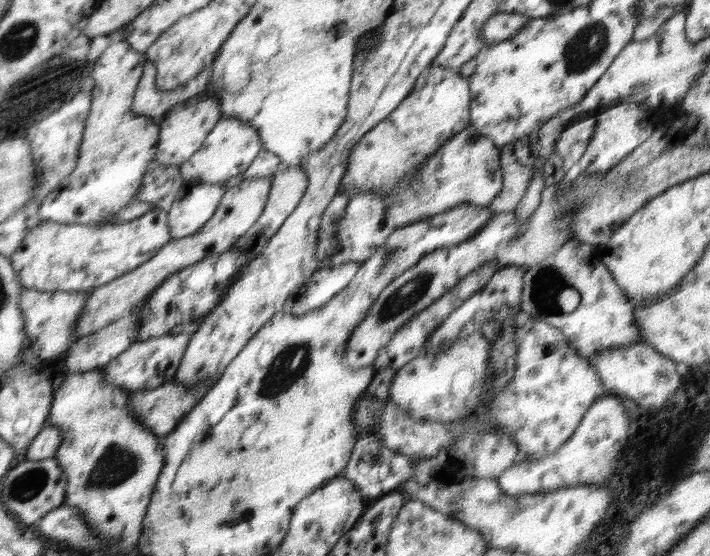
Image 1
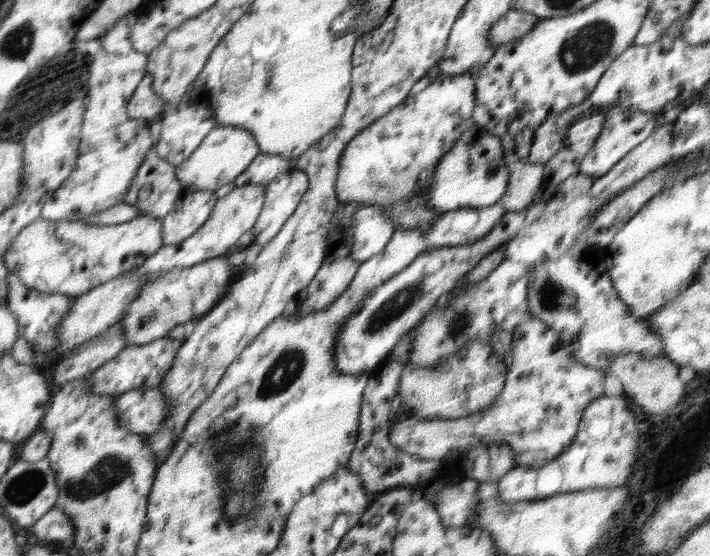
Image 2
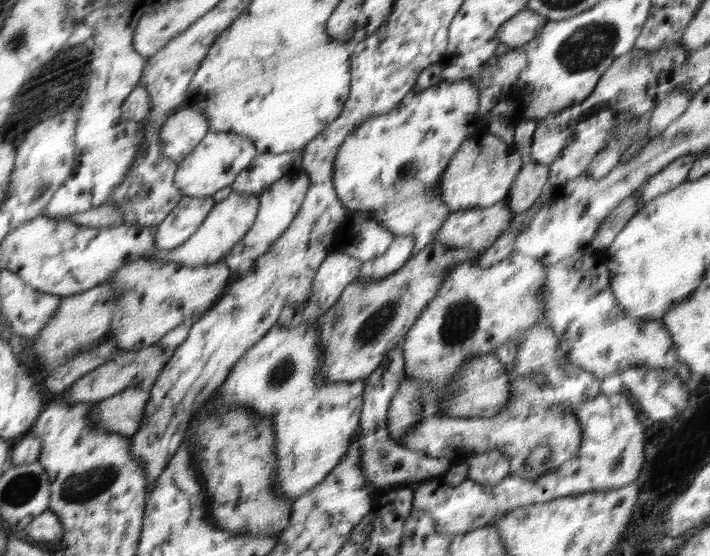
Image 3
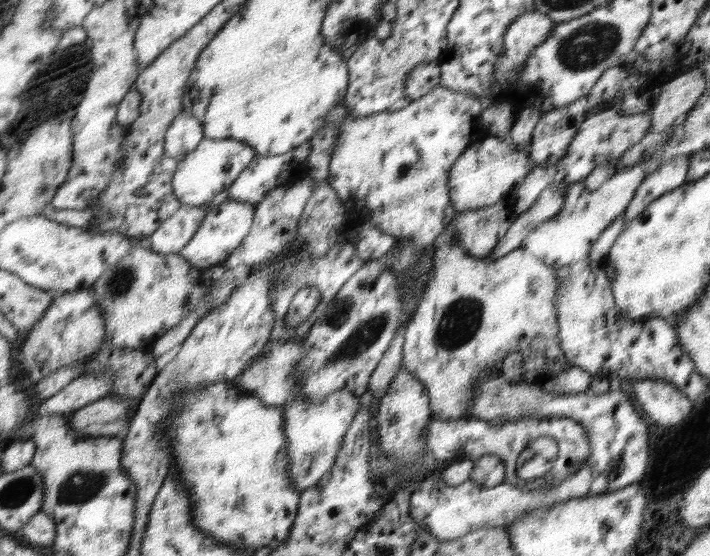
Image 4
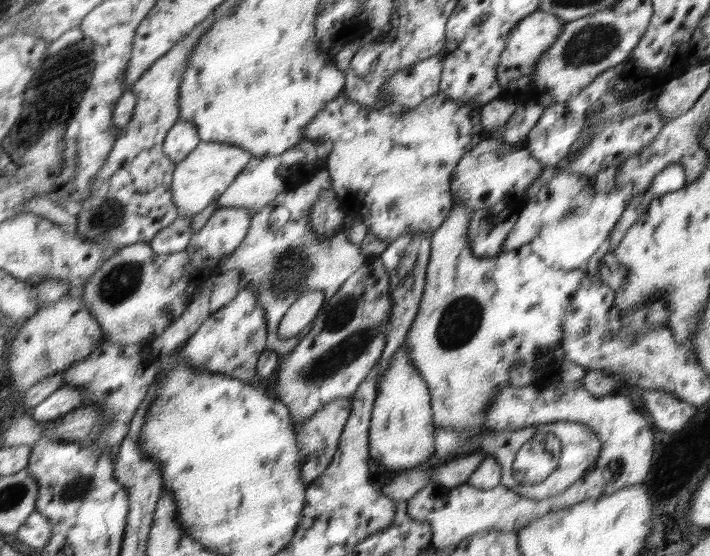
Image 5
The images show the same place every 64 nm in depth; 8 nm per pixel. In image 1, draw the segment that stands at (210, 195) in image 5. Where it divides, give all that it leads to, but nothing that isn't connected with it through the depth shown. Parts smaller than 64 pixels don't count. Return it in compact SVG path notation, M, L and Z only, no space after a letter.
M238 118L220 120L208 134L202 147L180 165L180 174L186 187L197 184L221 184L246 172L251 162L263 151L263 142L257 128Z

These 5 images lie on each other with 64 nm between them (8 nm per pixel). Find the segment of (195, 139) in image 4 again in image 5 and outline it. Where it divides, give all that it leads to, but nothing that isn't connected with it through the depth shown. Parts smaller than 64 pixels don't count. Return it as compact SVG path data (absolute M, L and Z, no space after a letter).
M177 121L165 137L163 154L179 164L200 142L197 127L192 122Z

